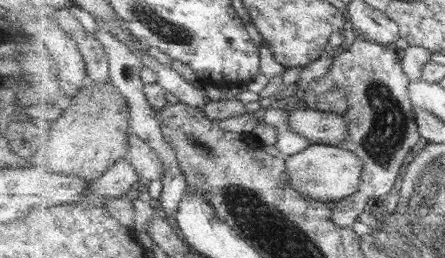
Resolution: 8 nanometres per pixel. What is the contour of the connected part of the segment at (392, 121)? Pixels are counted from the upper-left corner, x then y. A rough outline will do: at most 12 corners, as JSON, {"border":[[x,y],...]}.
{"border":[[356,34],[308,87],[349,93],[360,191],[335,203],[354,225],[425,142],[402,52]]}

